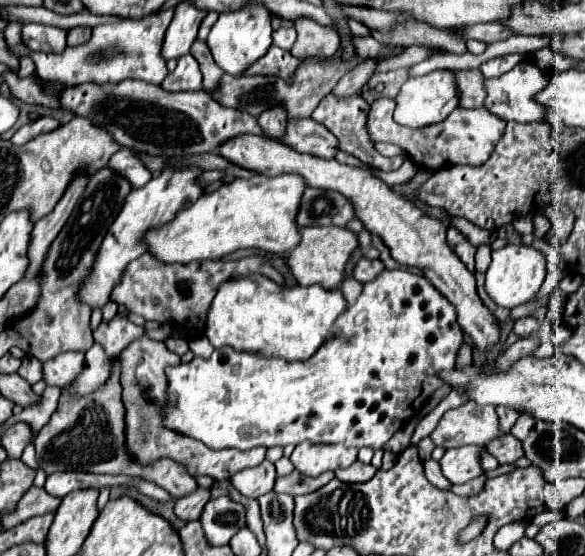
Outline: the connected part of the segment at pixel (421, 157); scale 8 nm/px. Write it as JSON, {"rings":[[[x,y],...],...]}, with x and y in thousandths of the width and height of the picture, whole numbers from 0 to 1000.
{"rings":[[[650,176],[636,187],[632,209],[629,209],[629,234],[639,255],[667,255],[684,263],[687,270],[697,273],[697,281],[711,291],[711,299],[725,306],[749,306],[759,299],[776,299],[776,295],[797,295],[797,299],[824,299],[838,277],[844,273],[848,255],[855,252],[865,219],[858,212],[838,205],[827,194],[779,194],[769,205],[769,216],[759,216],[759,223],[742,223],[728,227],[718,234],[704,234],[694,227],[684,227],[674,219],[670,201],[674,201],[674,180],[667,176]]]}

